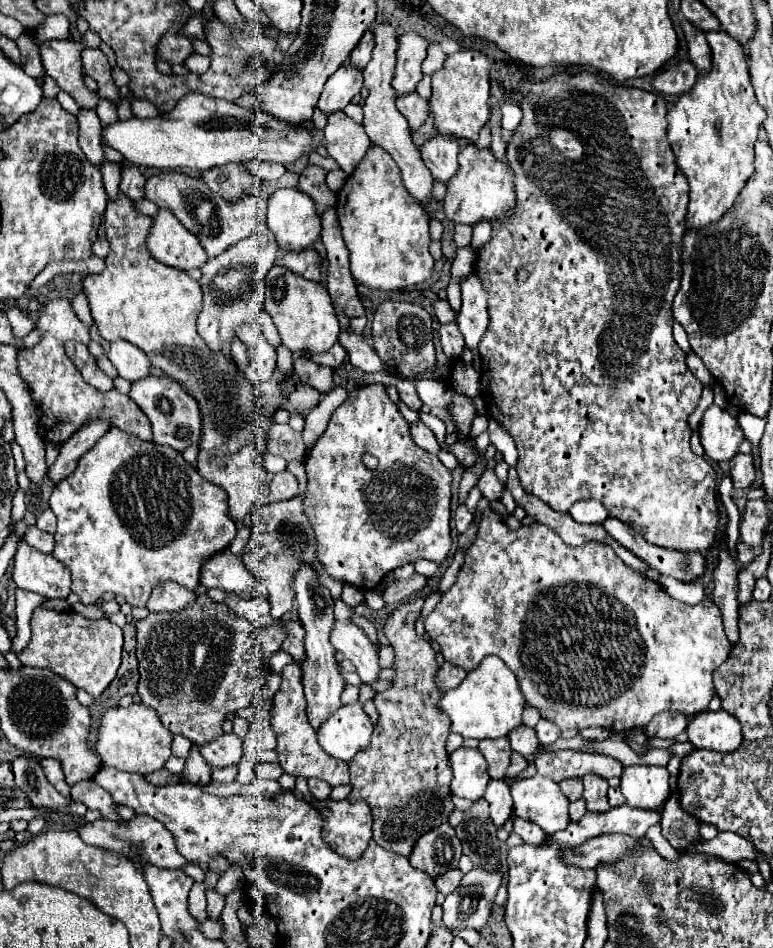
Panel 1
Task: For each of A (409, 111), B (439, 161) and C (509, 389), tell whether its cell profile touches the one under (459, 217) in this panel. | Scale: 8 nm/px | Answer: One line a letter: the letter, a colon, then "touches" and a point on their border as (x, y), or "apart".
A: apart
B: touches (458, 167)
C: touches (515, 192)

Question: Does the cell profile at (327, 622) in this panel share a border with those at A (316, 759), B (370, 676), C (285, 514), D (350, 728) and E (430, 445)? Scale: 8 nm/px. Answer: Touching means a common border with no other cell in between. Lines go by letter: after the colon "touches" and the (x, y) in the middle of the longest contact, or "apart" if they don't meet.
A: touches (305, 699)
B: touches (330, 636)
C: touches (317, 578)
D: touches (327, 717)
E: apart

